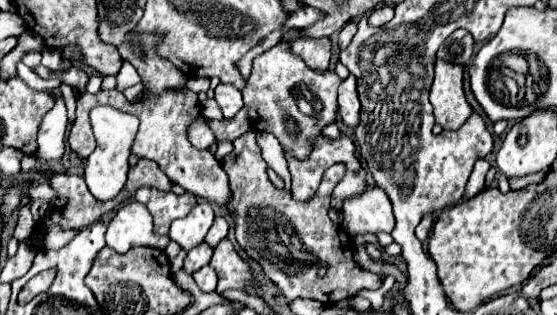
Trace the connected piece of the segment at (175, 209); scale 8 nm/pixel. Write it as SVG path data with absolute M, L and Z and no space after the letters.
M139 188L135 200L145 204L153 216L153 232L159 236L169 234L169 224L175 218L183 218L197 204L197 198L189 192L177 196L173 192L163 192L155 188Z

